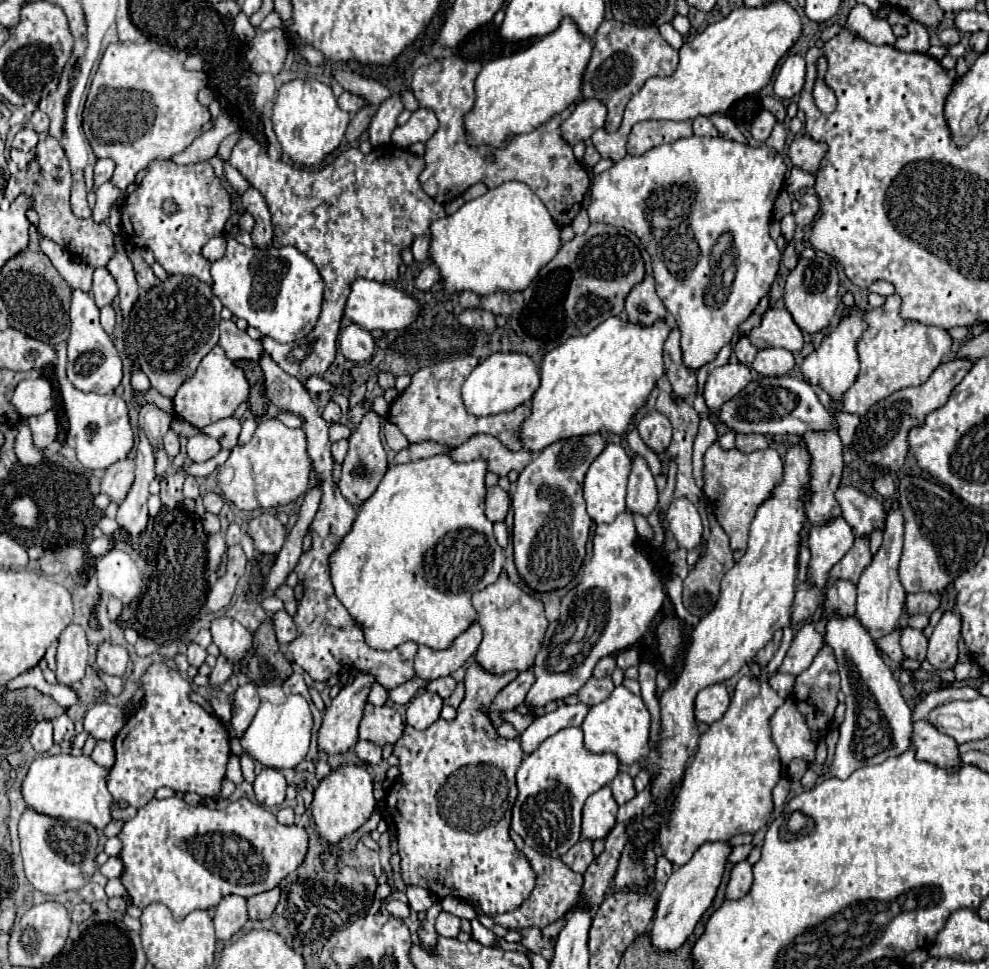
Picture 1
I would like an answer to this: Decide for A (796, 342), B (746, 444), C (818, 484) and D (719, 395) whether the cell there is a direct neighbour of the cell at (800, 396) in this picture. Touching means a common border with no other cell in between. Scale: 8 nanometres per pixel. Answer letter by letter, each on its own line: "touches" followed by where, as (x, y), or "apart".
A: apart
B: touches (752, 433)
C: touches (818, 430)
D: touches (734, 396)

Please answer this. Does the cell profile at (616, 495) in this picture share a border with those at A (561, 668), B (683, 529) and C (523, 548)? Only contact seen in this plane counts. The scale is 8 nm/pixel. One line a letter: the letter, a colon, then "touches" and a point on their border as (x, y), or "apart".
A: touches (611, 521)
B: apart
C: touches (583, 483)

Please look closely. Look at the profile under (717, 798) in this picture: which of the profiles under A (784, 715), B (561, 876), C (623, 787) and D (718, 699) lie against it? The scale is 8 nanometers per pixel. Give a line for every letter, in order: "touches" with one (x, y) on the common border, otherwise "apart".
A: touches (772, 736)
B: apart
C: apart
D: touches (724, 712)

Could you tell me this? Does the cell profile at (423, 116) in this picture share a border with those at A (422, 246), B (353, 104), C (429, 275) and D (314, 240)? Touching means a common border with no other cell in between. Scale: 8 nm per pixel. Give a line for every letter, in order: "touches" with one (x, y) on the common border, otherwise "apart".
A: apart
B: apart
C: apart
D: touches (399, 145)

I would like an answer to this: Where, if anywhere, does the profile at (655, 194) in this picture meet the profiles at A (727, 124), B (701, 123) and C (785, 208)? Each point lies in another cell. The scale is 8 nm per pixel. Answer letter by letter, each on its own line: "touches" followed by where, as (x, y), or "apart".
A: touches (732, 139)
B: touches (705, 135)
C: touches (774, 202)

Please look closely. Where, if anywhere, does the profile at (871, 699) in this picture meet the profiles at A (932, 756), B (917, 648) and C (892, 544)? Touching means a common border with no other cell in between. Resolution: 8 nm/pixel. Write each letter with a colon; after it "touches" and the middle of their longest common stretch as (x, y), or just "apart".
A: touches (912, 734)
B: apart
C: touches (864, 629)

